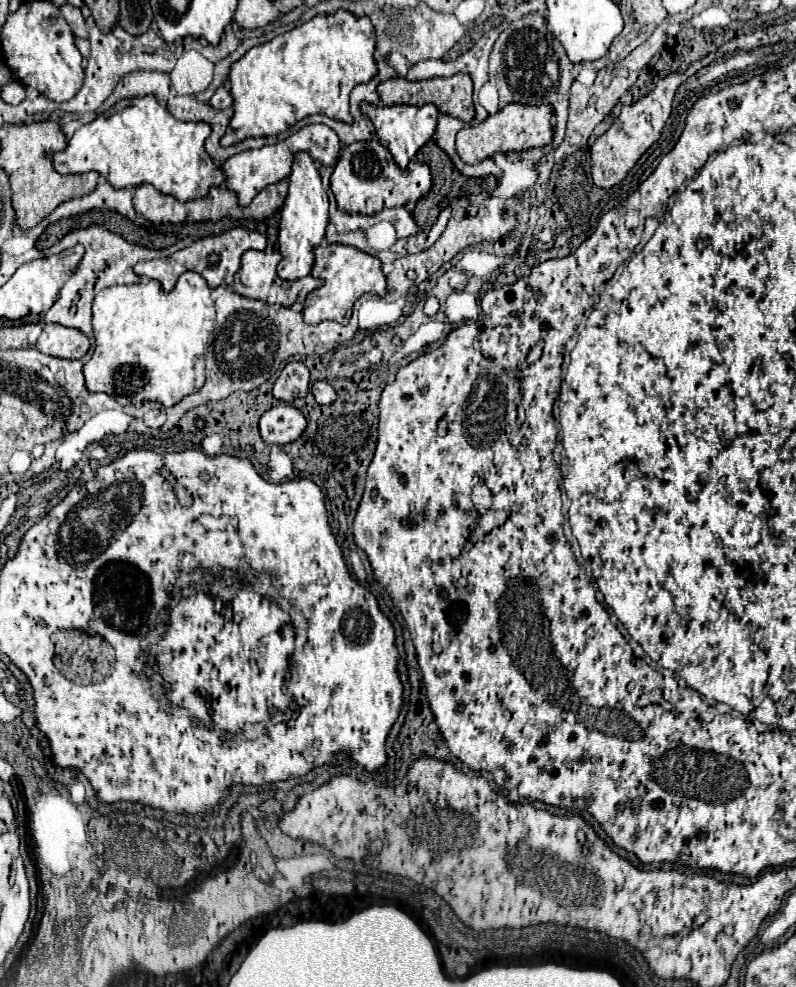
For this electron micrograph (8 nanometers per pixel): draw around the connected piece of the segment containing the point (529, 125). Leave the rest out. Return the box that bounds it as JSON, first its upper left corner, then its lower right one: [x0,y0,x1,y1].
[456,103,552,163]

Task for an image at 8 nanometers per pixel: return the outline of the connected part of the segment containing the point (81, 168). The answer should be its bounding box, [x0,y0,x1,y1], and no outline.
[54,95,226,201]

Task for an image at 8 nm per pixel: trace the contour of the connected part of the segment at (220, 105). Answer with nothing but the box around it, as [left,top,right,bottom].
[210,85,234,109]

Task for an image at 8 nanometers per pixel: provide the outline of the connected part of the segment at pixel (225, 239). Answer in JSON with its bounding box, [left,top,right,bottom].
[134,229,266,291]

